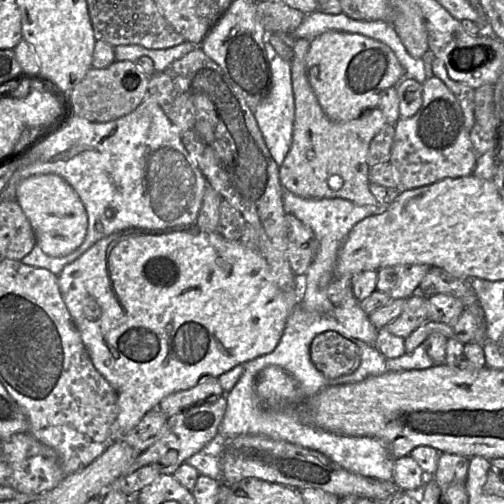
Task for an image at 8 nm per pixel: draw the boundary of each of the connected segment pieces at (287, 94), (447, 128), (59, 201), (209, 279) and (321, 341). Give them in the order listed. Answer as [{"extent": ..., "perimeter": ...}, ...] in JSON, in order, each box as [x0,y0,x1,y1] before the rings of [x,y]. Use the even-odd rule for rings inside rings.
[{"extent":[252,38,295,167],"perimeter":[[[265,38],[264,45],[271,71],[270,91],[268,96],[253,109],[252,113],[266,147],[275,163],[280,167],[292,144],[295,102],[292,89],[291,61],[280,57],[267,38]]]},{"extent":[389,76,475,190],"perimeter":[[[435,76],[421,85],[422,105],[418,112],[410,118],[399,118],[394,124],[389,163],[400,175],[398,190],[430,185],[444,178],[467,176],[475,168],[470,132],[465,128],[463,112],[455,95]]]},{"extent":[16,174,88,256],"perimeter":[[[39,174],[22,180],[16,189],[16,201],[33,229],[36,244],[47,255],[66,256],[83,242],[88,228],[87,213],[77,193],[62,177]]]},{"extent":[57,223,299,443],"perimeter":[[[195,223],[161,230],[127,229],[115,232],[97,241],[66,265],[57,277],[62,298],[95,369],[117,394],[118,414],[110,428],[111,443],[124,440],[144,415],[159,408],[159,403],[167,395],[192,388],[206,377],[218,378],[241,363],[272,352],[280,341],[289,314],[299,302],[298,292],[284,292],[272,281],[268,264],[257,250],[247,249],[239,241],[229,241],[217,232],[205,232]]]},{"extent":[310,331,361,379],"perimeter":[[[335,331],[316,335],[310,345],[310,358],[328,379],[352,373],[361,361],[359,347]]]}]

